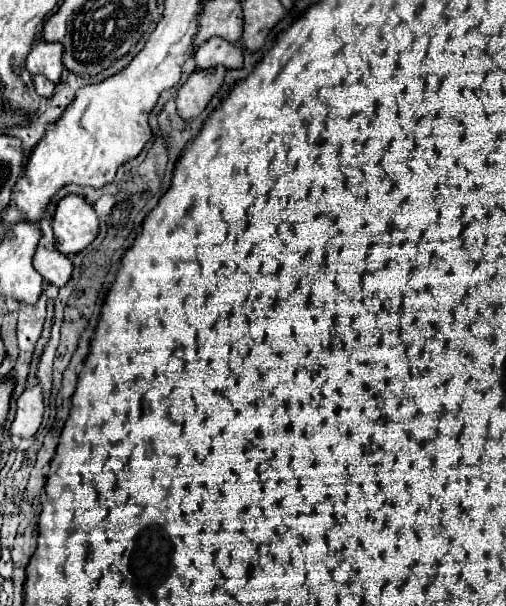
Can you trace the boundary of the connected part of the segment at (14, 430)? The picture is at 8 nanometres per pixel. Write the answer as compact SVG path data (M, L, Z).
M26 388L16 400L16 418L10 424L10 436L16 438L30 438L36 434L42 422L44 402L42 402L42 388Z

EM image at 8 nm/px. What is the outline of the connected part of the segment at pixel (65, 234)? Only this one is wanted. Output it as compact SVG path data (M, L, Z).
M68 194L56 204L52 230L56 248L62 254L76 254L98 236L98 216L84 198Z

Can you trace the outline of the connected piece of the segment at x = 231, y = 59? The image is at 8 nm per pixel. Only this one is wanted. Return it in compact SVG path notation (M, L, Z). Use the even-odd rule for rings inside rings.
M212 38L208 42L204 42L194 54L194 64L196 70L210 70L216 66L224 66L228 70L236 70L242 68L242 50L236 48L234 44L220 40L220 38Z

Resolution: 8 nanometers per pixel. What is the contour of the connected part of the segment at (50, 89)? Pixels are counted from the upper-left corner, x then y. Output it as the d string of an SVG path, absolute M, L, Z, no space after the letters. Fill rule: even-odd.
M34 76L34 86L36 86L36 92L42 98L52 98L54 96L54 84L46 76Z

